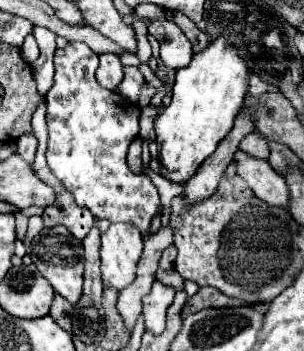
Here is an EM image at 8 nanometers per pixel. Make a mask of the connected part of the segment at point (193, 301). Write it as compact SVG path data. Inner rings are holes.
M203 287L189 299L189 303L185 303L185 307L181 309L181 317L189 315L191 311L195 313L201 307L239 307L239 305L247 305L247 303L241 303L233 297L227 297L221 291L217 291L215 287Z

